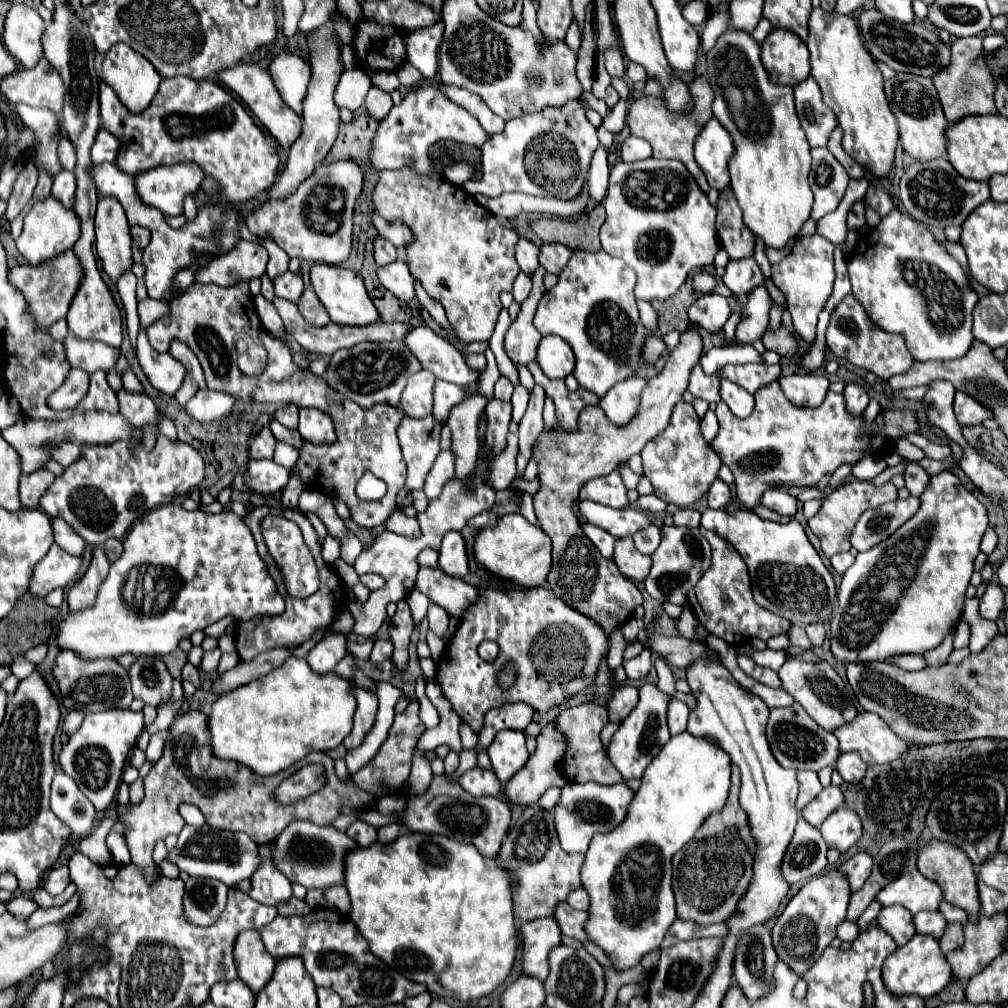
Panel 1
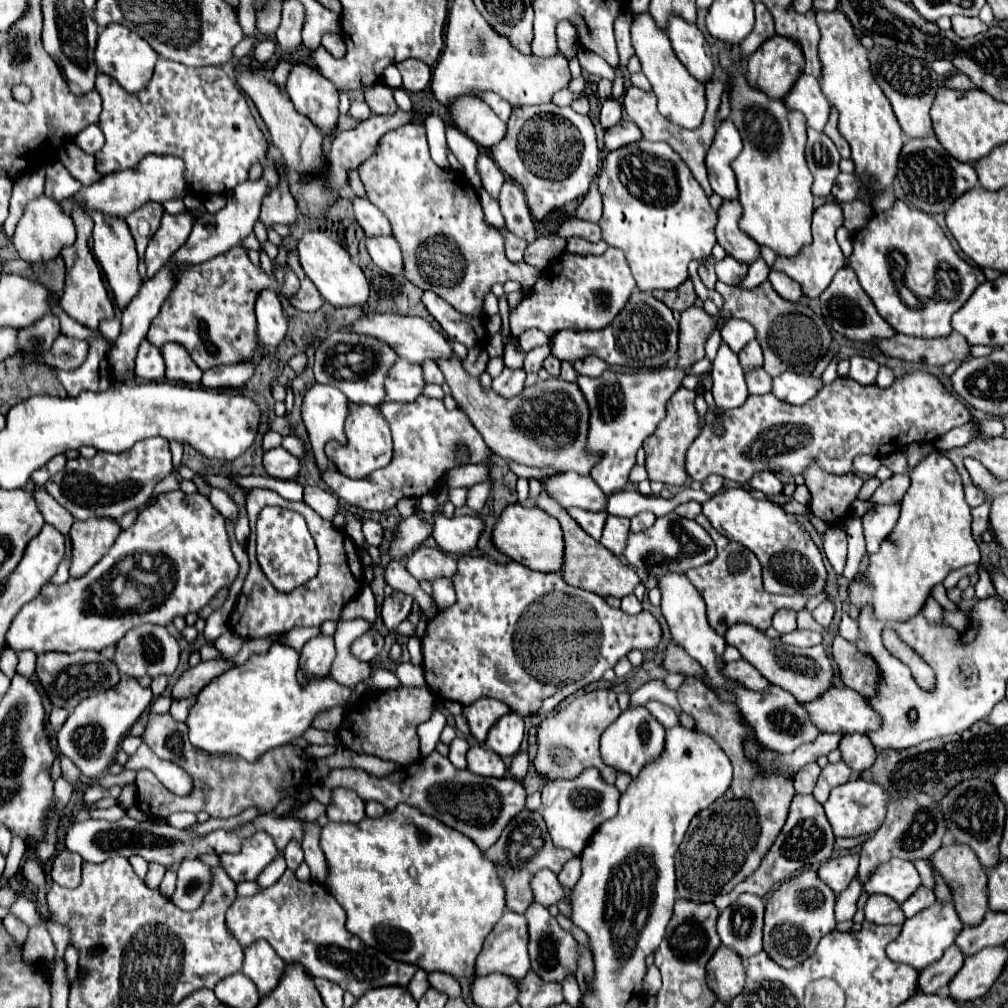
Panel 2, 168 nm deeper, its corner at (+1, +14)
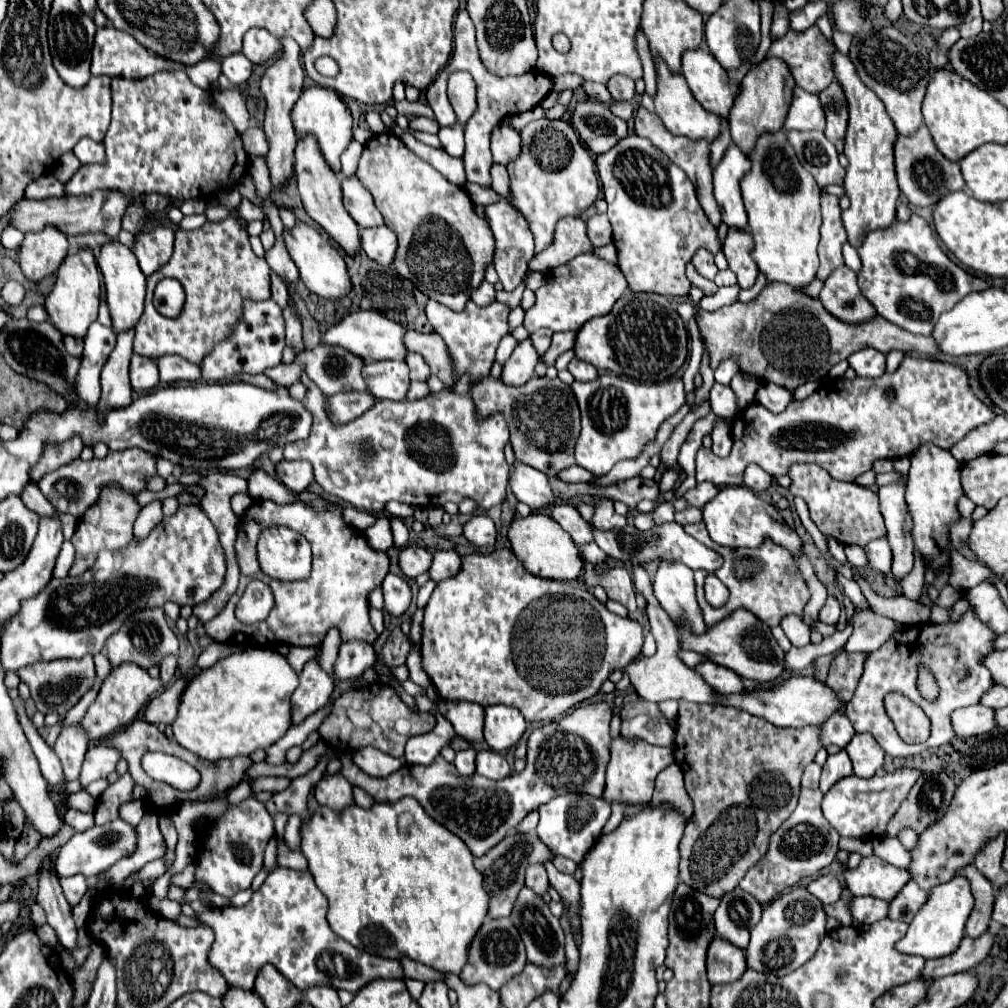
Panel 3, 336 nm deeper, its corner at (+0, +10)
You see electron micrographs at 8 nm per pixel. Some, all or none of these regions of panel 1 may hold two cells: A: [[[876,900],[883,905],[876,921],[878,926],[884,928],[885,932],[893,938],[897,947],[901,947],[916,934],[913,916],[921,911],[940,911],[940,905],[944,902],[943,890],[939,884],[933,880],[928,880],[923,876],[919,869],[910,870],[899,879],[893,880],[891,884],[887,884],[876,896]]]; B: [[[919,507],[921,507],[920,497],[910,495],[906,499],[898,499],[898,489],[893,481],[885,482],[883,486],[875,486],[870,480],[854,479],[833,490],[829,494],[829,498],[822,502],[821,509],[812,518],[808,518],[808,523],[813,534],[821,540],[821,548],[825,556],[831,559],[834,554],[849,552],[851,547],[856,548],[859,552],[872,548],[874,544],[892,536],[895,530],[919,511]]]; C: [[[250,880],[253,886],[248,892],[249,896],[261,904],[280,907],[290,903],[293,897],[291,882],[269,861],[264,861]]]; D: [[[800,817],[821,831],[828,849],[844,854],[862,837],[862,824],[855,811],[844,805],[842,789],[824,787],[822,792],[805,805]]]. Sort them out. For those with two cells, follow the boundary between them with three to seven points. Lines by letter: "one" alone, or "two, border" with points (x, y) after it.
A: two, border (883, 907), (892, 904), (903, 905), (913, 915)
B: two, border (897, 499), (869, 507), (858, 518), (849, 536), (851, 546)
C: one
D: two, border (843, 805), (837, 807), (822, 822), (818, 829)

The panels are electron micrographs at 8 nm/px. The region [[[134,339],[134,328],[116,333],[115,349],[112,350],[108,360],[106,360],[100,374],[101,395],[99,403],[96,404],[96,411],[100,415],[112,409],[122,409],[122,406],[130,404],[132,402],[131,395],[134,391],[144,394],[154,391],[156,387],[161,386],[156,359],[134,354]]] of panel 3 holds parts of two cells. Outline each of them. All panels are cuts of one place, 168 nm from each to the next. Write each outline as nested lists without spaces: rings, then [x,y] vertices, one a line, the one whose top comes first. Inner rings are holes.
[[[135,330],[116,333],[116,345],[100,374],[101,395],[96,411],[100,415],[112,409],[122,409],[132,402],[133,389],[130,379],[131,357],[134,356]]]
[[[134,354],[131,357],[130,379],[133,391],[143,394],[161,386],[156,359]]]

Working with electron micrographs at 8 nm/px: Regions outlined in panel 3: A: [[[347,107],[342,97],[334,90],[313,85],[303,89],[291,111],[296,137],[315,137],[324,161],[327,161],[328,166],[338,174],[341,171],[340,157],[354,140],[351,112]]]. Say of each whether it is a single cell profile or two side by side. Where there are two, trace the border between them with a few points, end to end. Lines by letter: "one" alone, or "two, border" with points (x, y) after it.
A: one

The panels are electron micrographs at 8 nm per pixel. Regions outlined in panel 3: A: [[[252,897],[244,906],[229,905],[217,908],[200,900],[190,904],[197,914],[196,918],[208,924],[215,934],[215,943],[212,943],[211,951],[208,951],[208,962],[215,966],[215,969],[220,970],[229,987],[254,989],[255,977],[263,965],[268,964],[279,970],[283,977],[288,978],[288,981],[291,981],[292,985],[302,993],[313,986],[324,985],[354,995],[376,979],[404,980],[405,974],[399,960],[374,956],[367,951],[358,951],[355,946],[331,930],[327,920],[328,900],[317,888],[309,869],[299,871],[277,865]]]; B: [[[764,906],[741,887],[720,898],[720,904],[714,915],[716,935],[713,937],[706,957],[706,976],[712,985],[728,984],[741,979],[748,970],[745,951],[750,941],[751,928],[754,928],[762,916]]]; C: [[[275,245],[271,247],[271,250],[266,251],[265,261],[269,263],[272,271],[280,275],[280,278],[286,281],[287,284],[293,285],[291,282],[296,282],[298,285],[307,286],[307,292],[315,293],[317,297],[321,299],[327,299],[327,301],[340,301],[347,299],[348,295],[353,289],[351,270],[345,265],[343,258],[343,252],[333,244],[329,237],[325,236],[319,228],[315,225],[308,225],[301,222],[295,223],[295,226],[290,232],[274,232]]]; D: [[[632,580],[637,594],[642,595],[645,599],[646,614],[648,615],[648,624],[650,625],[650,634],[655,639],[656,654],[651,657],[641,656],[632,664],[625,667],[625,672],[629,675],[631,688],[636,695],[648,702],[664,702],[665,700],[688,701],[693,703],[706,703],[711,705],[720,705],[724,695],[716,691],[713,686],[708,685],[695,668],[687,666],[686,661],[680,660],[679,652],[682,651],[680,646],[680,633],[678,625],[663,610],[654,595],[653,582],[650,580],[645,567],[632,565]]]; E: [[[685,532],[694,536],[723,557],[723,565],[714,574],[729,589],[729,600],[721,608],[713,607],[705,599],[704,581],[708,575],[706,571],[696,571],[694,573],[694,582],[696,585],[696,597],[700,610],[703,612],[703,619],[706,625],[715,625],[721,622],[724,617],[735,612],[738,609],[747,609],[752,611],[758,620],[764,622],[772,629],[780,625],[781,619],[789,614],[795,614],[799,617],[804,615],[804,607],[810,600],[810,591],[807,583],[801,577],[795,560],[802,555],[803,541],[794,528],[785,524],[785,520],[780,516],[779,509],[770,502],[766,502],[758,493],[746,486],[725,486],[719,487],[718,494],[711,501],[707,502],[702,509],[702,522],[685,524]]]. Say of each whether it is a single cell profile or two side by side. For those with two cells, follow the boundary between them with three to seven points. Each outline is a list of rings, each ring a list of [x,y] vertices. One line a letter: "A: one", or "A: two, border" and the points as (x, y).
A: one
B: two, border (716, 935), (730, 942), (743, 950)
C: two, border (283, 232), (282, 238), (286, 250), (297, 268), (301, 283)
D: one
E: two, border (702, 521), (708, 535), (720, 545), (757, 547), (771, 541), (784, 547), (794, 560)

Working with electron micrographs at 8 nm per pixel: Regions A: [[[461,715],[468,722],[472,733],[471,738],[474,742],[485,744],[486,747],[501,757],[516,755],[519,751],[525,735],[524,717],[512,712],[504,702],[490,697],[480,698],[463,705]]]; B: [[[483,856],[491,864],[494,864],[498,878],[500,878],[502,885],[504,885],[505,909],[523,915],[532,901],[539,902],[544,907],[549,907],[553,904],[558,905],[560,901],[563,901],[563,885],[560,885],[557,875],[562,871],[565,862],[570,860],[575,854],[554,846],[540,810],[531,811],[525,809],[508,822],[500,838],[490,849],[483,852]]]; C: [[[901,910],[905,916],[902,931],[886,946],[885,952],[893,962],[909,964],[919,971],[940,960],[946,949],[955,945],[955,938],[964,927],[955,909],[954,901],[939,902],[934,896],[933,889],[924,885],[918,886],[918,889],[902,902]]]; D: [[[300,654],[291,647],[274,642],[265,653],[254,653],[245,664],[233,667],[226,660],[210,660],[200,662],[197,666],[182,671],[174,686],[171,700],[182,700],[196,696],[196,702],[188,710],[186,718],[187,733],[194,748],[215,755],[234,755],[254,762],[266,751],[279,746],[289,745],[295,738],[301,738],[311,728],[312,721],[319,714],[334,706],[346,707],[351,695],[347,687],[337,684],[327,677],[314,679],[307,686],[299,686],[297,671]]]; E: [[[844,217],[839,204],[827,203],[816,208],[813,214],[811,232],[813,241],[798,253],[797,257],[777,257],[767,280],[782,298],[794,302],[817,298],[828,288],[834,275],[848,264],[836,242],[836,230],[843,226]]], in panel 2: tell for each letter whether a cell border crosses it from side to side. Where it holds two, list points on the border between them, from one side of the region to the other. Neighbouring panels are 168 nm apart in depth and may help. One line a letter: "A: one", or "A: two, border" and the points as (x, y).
A: two, border (511, 711), (504, 713), (489, 728), (483, 742)
B: two, border (557, 874), (548, 868), (543, 868), (530, 879), (529, 885), (534, 900)
C: two, border (936, 898), (928, 907), (924, 907), (905, 919)
D: two, border (233, 667), (227, 668), (212, 678), (196, 696)
E: two, border (773, 269), (778, 269), (789, 275), (800, 286), (804, 299)

